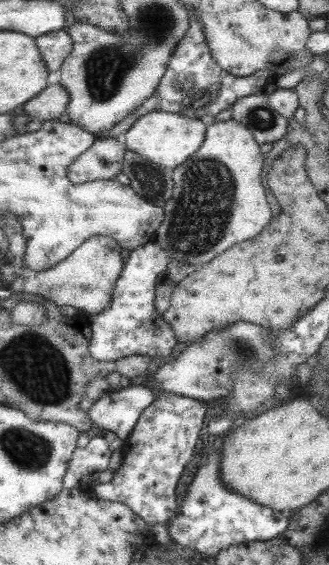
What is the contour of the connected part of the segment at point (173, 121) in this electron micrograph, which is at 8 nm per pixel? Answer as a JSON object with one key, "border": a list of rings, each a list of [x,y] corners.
{"border":[[[158,110],[142,115],[125,134],[124,144],[126,149],[174,170],[197,153],[205,141],[206,133],[206,123],[198,118]]]}

